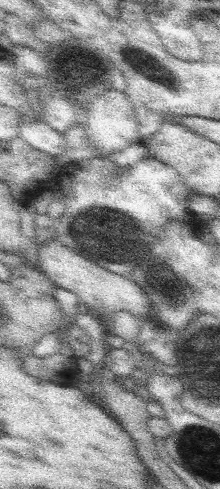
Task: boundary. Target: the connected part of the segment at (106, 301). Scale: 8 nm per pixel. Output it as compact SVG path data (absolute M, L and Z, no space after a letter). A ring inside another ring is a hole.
M50 240L44 242L42 246L38 246L38 260L40 260L40 270L62 290L74 294L78 298L78 302L82 306L86 306L92 314L96 314L96 318L100 322L110 324L114 320L114 314L118 312L128 312L132 316L136 316L140 322L148 316L152 316L150 312L150 304L148 304L148 296L138 288L138 284L134 280L128 280L124 276L118 276L102 266L98 266L94 260L84 258L82 254L66 248L64 244Z

